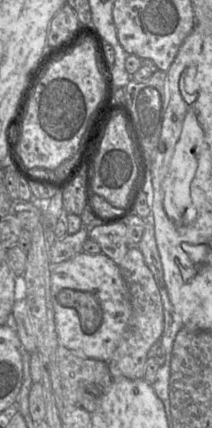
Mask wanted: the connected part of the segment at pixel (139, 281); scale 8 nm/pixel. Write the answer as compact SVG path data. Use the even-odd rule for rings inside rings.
M137 246L128 249L119 268L127 286L131 315L116 350L107 362L108 370L113 379L143 379L148 352L155 342L160 341L163 332L163 305L155 279Z

